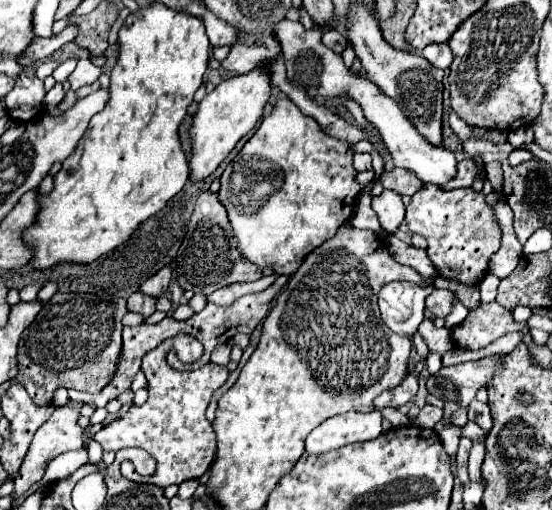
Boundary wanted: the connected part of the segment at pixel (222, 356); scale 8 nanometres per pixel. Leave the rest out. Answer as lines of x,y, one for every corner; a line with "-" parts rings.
231,343
218,345
211,355
211,362
217,365
227,365
230,362
232,348

